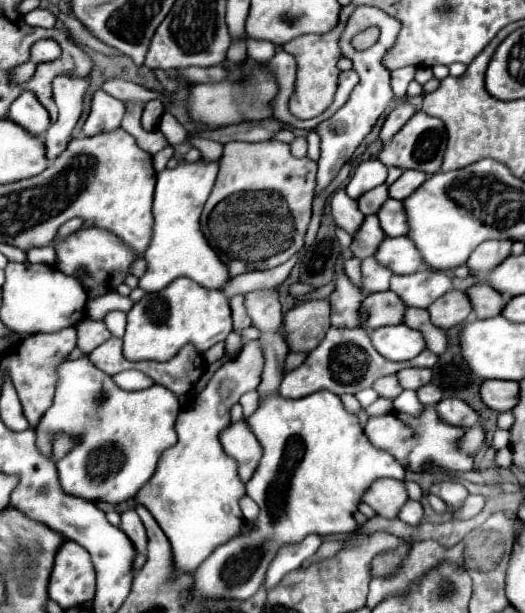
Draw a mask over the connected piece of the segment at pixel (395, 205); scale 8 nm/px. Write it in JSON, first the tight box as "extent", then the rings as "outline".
{"extent":[377,199,409,237],"outline":[[[389,199],[377,213],[383,231],[387,231],[387,237],[399,237],[399,235],[407,235],[409,233],[409,225],[407,225],[407,213],[403,207],[403,201],[397,199]]]}

